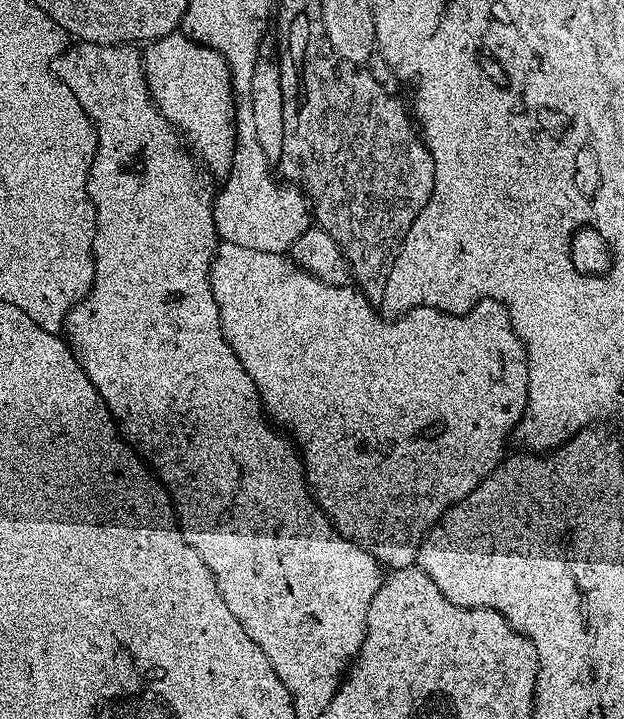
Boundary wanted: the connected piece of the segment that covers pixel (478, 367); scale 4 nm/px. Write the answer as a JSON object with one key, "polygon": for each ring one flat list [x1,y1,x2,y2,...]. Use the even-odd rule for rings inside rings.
{"polygon":[[223,242,216,245,208,278,214,302,218,302,220,329,224,340,246,370,246,374,250,374,260,395,260,407,269,421,283,429,294,441,300,459,304,462,304,479,308,483,308,491,316,505,324,511,340,535,369,552,385,569,413,567,416,564,420,541,439,522,450,505,466,498,466,494,477,488,499,466,501,460,505,459,504,443,507,442,508,435,511,437,515,433,517,424,524,417,528,405,528,390,525,386,516,386,518,402,484,402,502,400,500,372,504,372,500,370,500,362,492,364,484,358,484,320,508,320,510,314,498,301,483,300,473,308,465,310,460,316,439,312,437,308,412,308,395,318,385,318,374,307,373,301,364,297,361,291,351,286,324,284,300,268,287,255,250,250,247,246,234,246],[315,420,320,424,344,424,344,428,334,429,332,437,324,436,322,429,312,425],[443,488,449,488,448,501,440,500,444,496]]}

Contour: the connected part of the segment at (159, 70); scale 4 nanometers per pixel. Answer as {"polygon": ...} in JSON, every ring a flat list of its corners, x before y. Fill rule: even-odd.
{"polygon":[[179,30,151,41,145,48,144,77,156,108,182,134,211,175,226,176,233,162,236,138,236,97,232,94,232,72,227,62,214,49,194,42]]}

